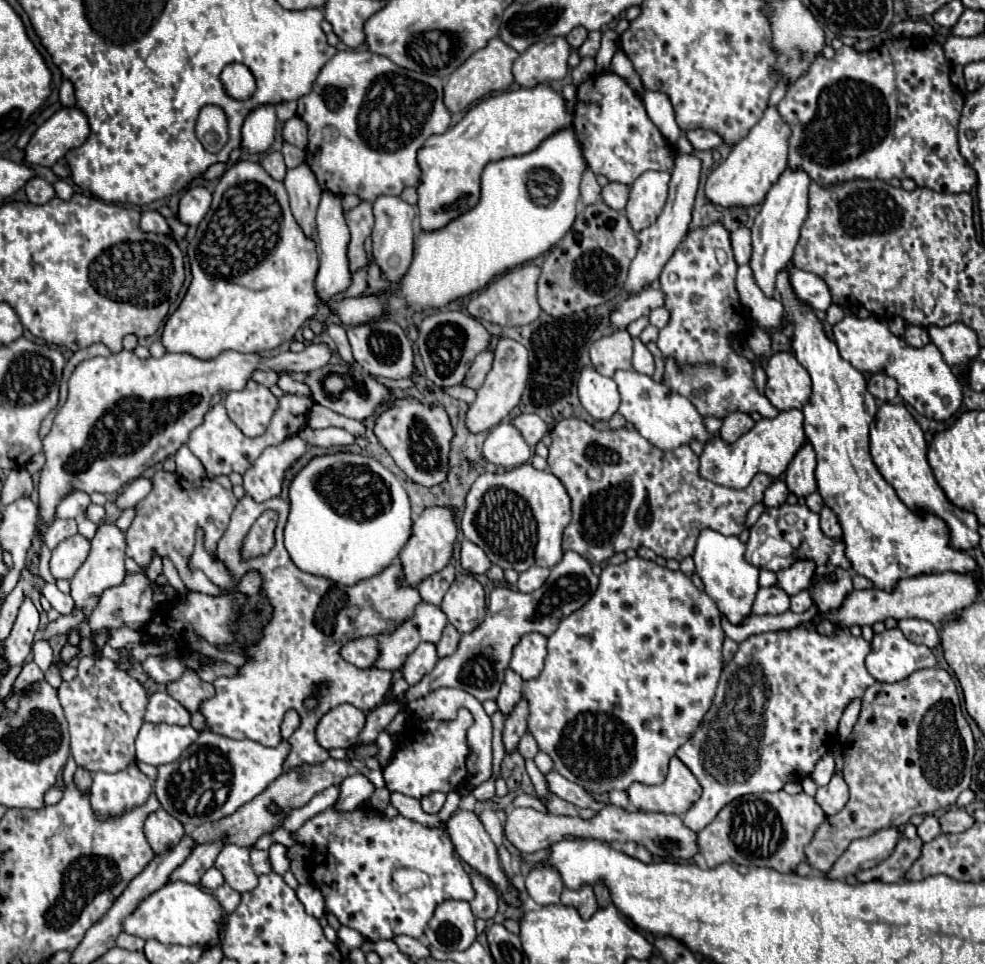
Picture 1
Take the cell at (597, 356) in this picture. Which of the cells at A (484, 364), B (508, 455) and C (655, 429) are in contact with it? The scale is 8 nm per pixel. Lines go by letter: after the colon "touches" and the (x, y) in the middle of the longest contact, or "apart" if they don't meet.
A: apart
B: apart
C: touches (621, 369)

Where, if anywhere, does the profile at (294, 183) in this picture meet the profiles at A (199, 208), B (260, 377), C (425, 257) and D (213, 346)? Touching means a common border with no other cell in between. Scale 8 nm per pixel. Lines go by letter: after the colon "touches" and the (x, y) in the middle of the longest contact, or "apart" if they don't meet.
A: apart
B: apart
C: apart
D: touches (293, 213)

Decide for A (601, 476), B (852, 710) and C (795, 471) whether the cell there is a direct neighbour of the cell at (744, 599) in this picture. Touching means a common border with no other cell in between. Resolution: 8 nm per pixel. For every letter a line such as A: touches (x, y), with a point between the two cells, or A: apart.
A: touches (713, 530)
B: apart
C: apart

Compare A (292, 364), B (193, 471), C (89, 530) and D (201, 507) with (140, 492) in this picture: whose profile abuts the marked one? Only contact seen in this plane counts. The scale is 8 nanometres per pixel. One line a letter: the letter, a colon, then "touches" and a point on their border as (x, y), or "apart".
A: touches (129, 483)
B: apart
C: apart
D: touches (147, 493)

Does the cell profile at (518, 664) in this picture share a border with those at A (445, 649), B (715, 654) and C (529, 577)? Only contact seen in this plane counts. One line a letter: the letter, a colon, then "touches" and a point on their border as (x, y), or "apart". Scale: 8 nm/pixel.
A: apart
B: touches (543, 663)
C: apart

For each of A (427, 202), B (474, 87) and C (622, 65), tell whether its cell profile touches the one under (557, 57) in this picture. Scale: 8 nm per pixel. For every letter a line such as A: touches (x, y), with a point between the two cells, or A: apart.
A: touches (536, 84)
B: touches (511, 68)
C: apart

